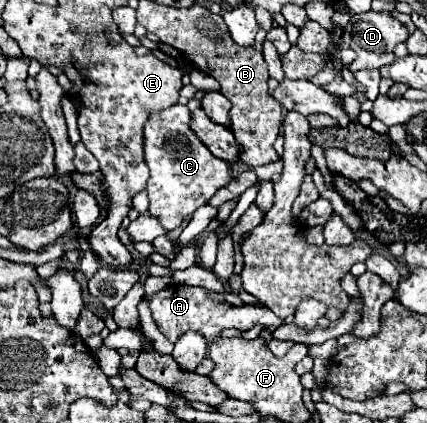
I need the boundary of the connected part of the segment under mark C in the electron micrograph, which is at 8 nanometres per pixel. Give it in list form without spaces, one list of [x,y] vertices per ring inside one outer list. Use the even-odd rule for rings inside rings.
[[[172,106],[160,112],[150,112],[144,124],[144,162],[150,168],[146,192],[150,198],[150,214],[160,220],[166,230],[178,228],[186,216],[206,204],[218,188],[226,186],[230,178],[228,162],[218,160],[198,140],[190,128],[190,110],[186,106]]]

